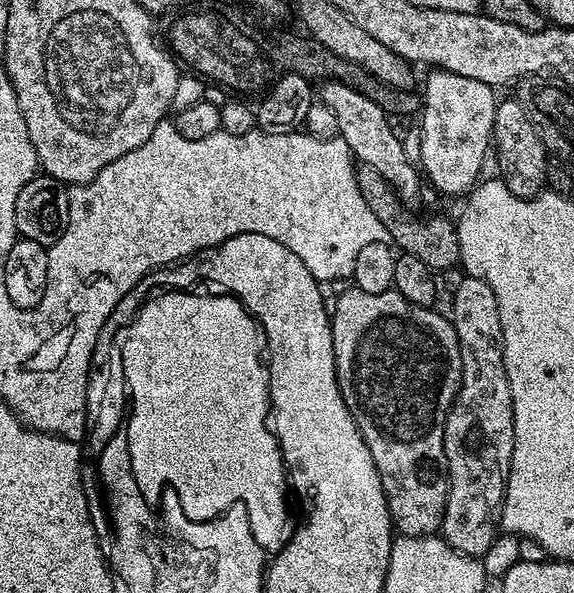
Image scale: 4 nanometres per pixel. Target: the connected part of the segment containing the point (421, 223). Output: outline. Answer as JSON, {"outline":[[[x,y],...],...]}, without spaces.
{"outline":[[[358,164],[354,169],[356,182],[360,186],[360,198],[368,202],[368,210],[384,222],[388,230],[390,240],[395,249],[416,254],[420,262],[424,262],[430,268],[441,270],[441,268],[458,268],[462,255],[460,254],[460,242],[458,241],[458,230],[453,219],[449,220],[446,216],[421,216],[418,212],[413,212],[413,207],[407,206],[394,187],[388,183],[372,166]]]}

